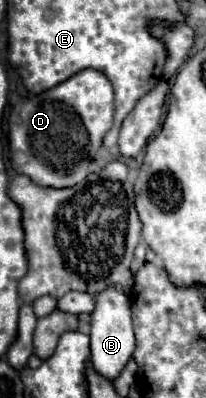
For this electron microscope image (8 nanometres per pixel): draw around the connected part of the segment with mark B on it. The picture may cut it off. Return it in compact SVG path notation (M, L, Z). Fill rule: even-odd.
M107 287L105 291L95 295L97 307L91 313L91 325L89 325L89 337L91 337L91 365L99 375L113 381L121 375L127 361L133 357L135 351L135 335L133 335L133 323L131 323L131 299L117 291L115 287Z

